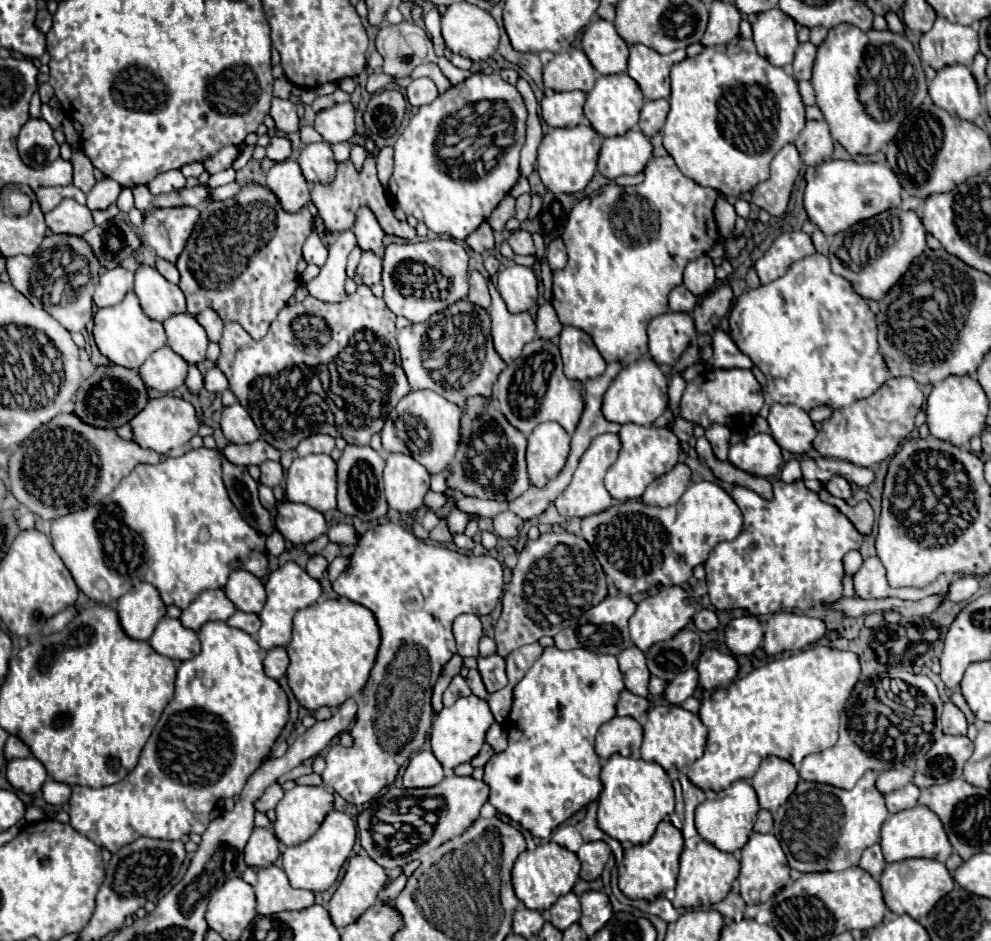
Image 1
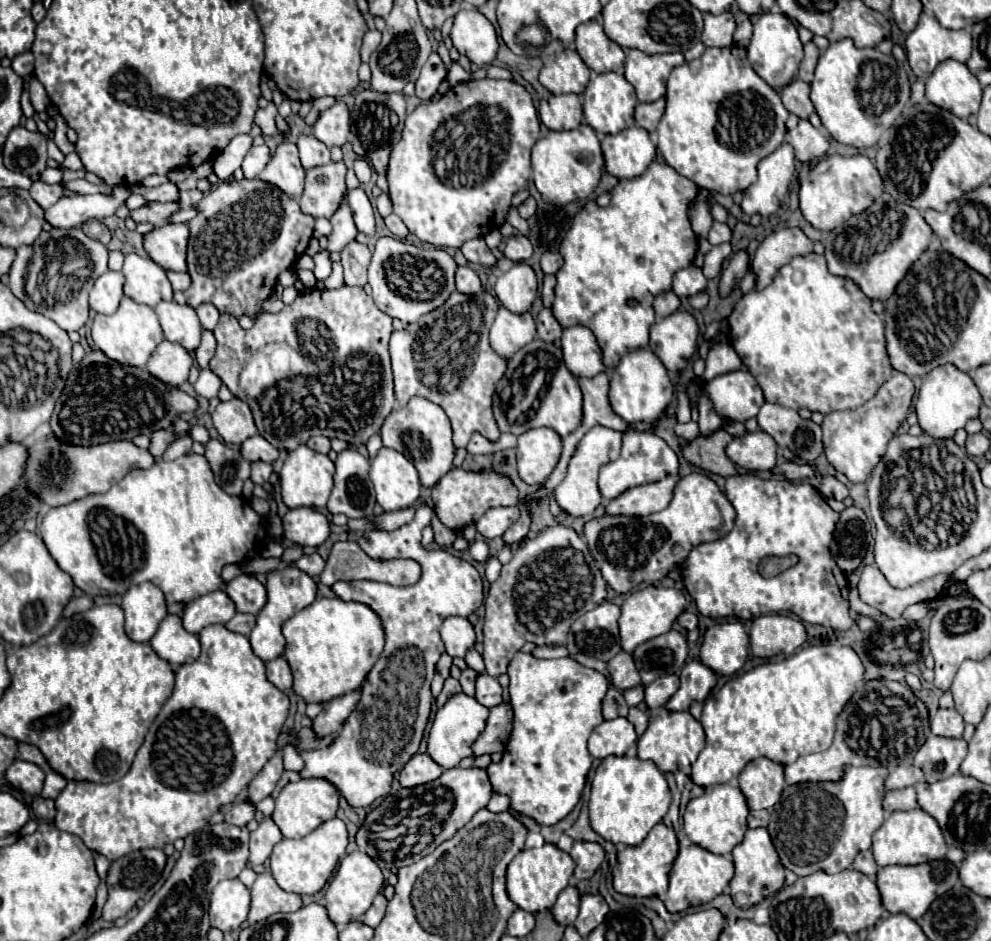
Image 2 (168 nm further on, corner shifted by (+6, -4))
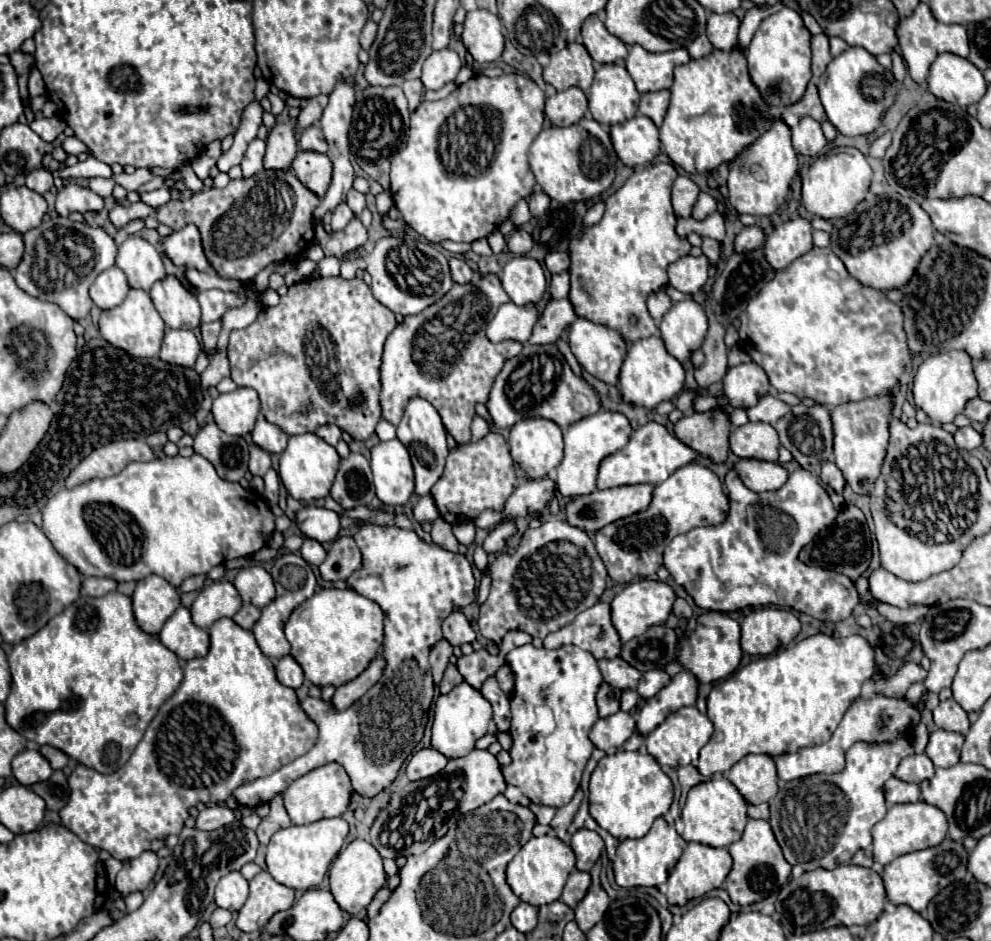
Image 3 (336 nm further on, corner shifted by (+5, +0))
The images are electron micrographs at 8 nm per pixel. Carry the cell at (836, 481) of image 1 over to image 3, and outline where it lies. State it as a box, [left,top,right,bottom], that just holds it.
[820,462,844,494]

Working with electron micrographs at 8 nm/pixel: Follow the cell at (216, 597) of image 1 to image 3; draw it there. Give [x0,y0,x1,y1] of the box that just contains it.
[190,580,242,628]

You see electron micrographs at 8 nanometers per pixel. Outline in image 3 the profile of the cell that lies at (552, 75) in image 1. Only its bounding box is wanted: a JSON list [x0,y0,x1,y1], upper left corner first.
[544,42,594,92]

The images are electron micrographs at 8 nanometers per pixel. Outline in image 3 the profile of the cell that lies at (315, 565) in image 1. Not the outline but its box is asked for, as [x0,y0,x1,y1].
[300,538,326,566]

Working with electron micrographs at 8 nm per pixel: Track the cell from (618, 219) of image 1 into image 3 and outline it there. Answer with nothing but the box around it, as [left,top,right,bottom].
[568,162,690,344]

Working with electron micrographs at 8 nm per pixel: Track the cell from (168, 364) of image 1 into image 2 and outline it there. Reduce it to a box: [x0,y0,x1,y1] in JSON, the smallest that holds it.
[147,340,193,386]

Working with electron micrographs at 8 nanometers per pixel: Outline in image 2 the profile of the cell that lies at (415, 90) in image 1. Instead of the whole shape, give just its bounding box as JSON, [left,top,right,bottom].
[415,52,447,100]

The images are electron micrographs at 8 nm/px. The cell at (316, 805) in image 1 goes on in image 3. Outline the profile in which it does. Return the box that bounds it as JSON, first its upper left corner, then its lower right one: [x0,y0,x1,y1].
[282,762,352,826]

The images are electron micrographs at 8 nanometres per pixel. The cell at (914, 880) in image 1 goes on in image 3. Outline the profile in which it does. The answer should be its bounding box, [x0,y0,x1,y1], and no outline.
[882,840,968,912]

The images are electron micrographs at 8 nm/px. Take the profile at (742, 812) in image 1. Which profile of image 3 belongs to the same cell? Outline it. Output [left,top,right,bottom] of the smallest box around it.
[682,778,748,848]

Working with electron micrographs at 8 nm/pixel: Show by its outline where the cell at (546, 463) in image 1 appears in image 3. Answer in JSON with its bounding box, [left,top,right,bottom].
[510,418,562,478]

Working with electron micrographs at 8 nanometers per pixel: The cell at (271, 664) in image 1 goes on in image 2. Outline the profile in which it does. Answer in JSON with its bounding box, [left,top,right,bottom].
[267,656,293,690]

